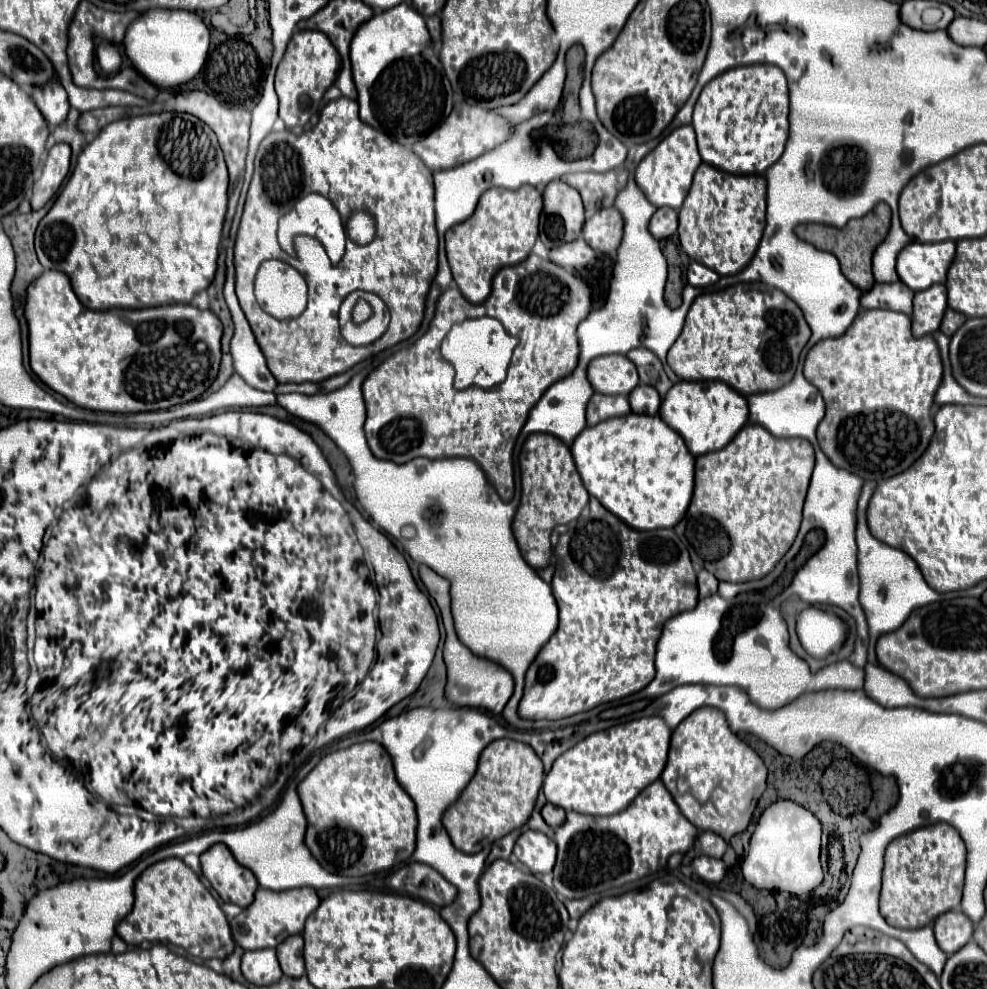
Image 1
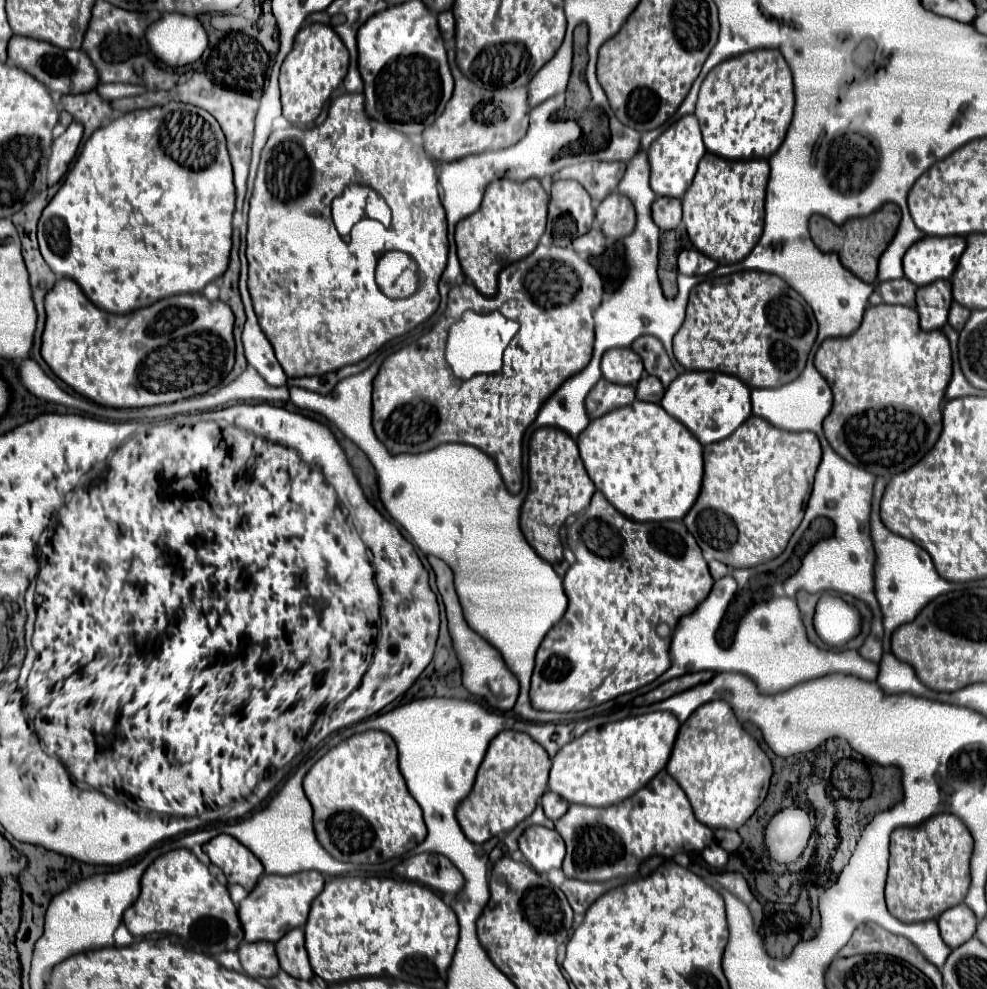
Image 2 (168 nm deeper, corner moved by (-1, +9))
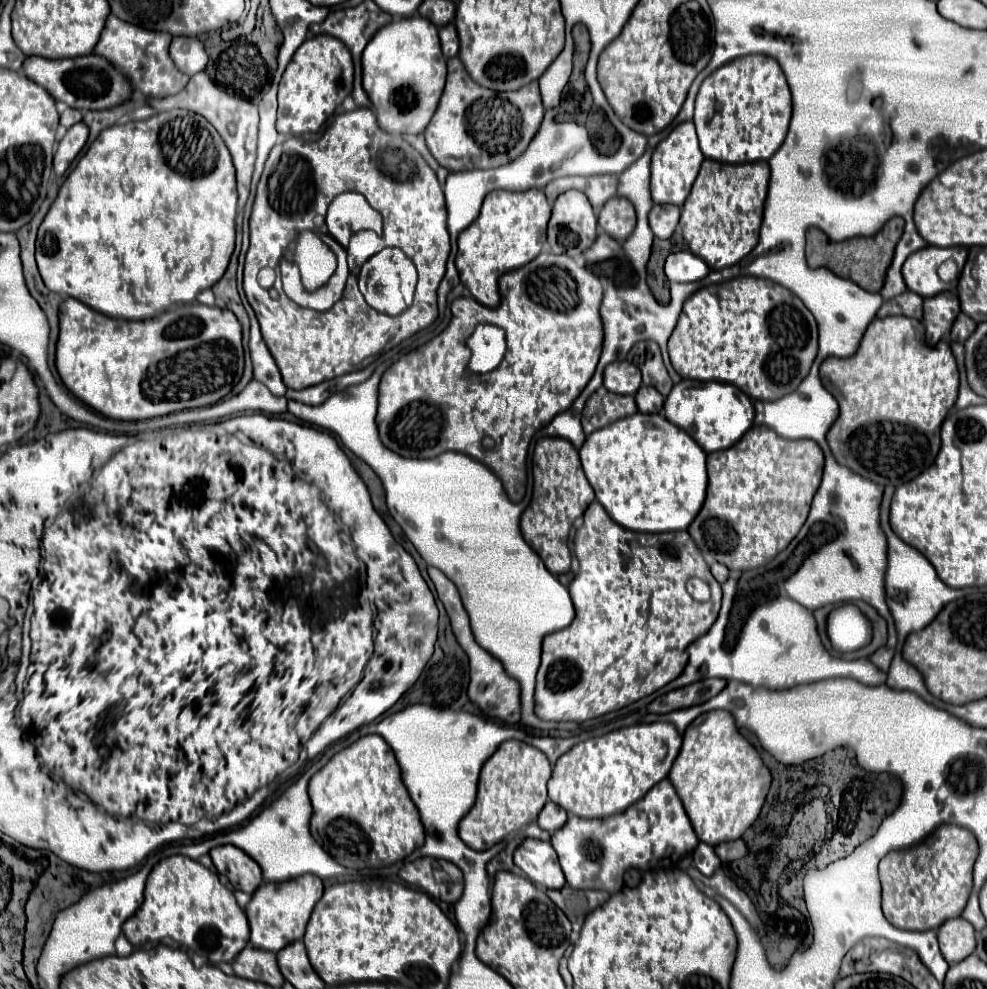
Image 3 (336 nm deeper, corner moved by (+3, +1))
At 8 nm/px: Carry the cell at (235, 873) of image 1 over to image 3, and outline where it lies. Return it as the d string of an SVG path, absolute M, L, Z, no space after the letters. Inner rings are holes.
M220 845L210 851L210 857L218 873L226 875L236 889L252 895L262 883L260 865L242 849L234 845Z

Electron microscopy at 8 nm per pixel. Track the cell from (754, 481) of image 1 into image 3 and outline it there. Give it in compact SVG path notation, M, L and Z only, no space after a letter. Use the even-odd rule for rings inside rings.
M754 425L734 447L724 449L724 451L716 451L716 453L710 453L708 455L708 495L706 495L706 503L704 503L702 511L696 515L696 519L692 521L692 525L688 527L688 533L696 541L698 549L704 555L704 559L708 561L708 565L714 563L714 561L718 561L718 563L724 563L728 569L746 571L746 569L756 569L760 565L770 563L780 551L784 551L788 547L788 543L802 529L802 525L804 525L804 521L808 517L808 511L810 511L812 497L814 497L814 493L816 493L816 489L820 487L820 481L822 481L822 469L824 469L824 453L822 453L822 449L814 441L808 441L808 439L802 439L802 441L782 439L770 427L760 427L760 425Z

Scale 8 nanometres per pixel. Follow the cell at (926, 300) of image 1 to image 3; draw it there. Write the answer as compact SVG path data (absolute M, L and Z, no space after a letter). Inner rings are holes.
M944 291L936 297L924 299L924 327L926 327L926 341L936 345L944 339L956 317L960 315L960 301L958 295L952 291Z

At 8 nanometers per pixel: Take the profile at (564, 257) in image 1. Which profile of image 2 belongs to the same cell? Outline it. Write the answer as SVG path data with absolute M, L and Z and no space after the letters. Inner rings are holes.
M592 227L590 233L574 239L572 247L574 247L576 253L586 253L588 251L588 257L600 255L602 253L602 231L598 227Z

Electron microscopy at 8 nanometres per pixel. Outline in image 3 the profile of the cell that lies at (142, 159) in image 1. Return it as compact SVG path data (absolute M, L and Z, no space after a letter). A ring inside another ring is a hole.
M174 109L174 111L158 113L158 115L144 119L144 121L130 121L124 125L112 125L98 135L98 139L90 145L86 155L78 161L76 169L64 181L64 185L58 191L58 197L54 199L48 215L44 217L44 221L38 229L38 239L36 239L38 271L42 275L44 285L50 291L60 293L64 297L78 299L84 305L88 305L104 315L118 317L118 319L154 317L156 313L164 313L174 303L194 301L194 297L200 291L210 289L224 275L228 261L230 261L230 255L234 251L236 199L238 199L238 195L236 195L236 169L232 163L232 155L230 155L228 147L224 145L222 137L218 135L218 131L212 127L212 123L208 123L202 115L192 113L192 111ZM178 169L194 169L194 181L190 181L190 177L182 177L182 173L178 173Z

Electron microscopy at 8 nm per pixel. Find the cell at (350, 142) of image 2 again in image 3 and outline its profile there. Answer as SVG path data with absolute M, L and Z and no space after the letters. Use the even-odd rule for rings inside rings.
M360 107L348 113L340 113L334 117L334 123L328 127L328 131L318 141L306 141L300 137L290 137L284 143L276 145L270 151L270 157L266 161L264 173L258 183L256 201L250 217L250 249L246 253L246 265L244 265L244 291L246 297L260 321L262 337L276 359L276 365L280 367L282 379L290 389L306 389L312 385L318 385L322 381L330 381L334 377L360 371L368 367L376 357L390 351L404 339L412 337L420 329L426 329L432 325L438 317L438 301L436 291L438 285L446 273L446 261L450 255L450 235L446 229L446 203L442 187L436 179L436 173L428 167L428 163L422 159L422 155L410 147L400 135L390 135L382 131L376 123L376 115L372 109ZM346 191L356 191L366 197L366 201L382 215L382 243L386 247L398 247L406 253L408 259L418 269L418 287L414 293L414 303L404 313L390 317L376 309L372 309L362 293L358 291L356 279L348 279L348 285L344 289L342 301L334 305L334 309L326 313L316 313L312 309L304 309L290 301L286 293L282 293L282 283L276 279L272 289L264 289L258 283L258 271L262 267L278 269L278 261L282 253L286 251L288 243L298 237L296 251L294 251L294 263L298 263L303 285L309 291L314 291L326 283L326 279L336 269L334 253L328 245L320 241L316 233L326 233L326 209L330 201Z

